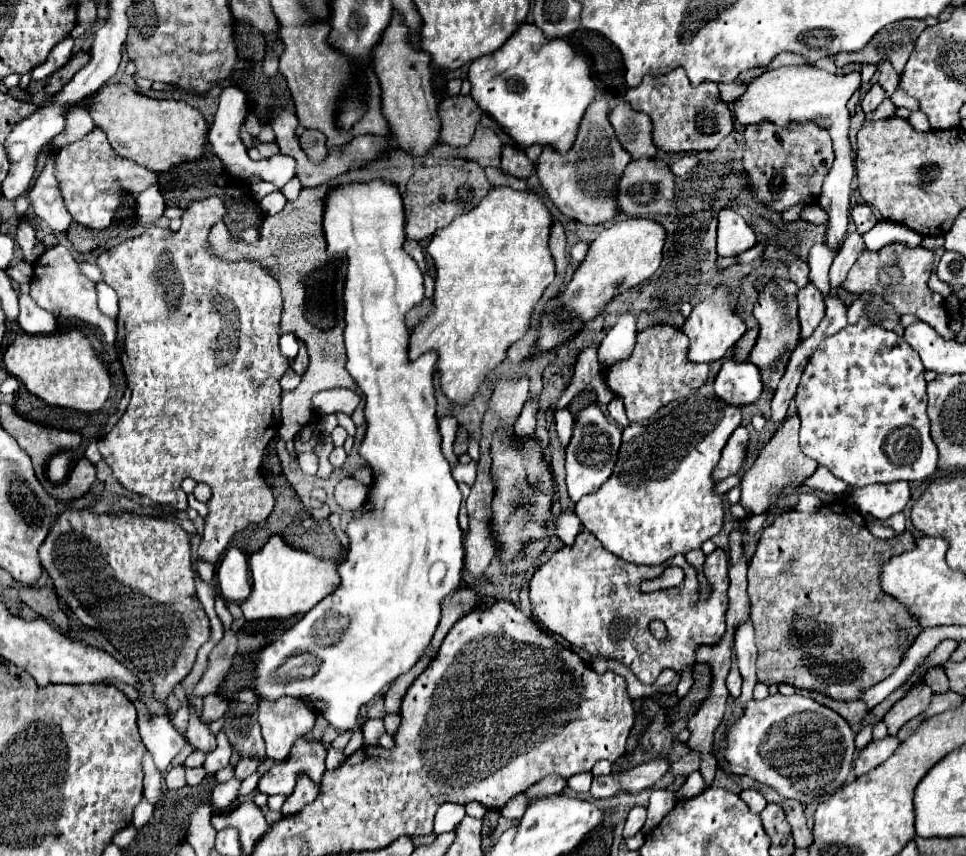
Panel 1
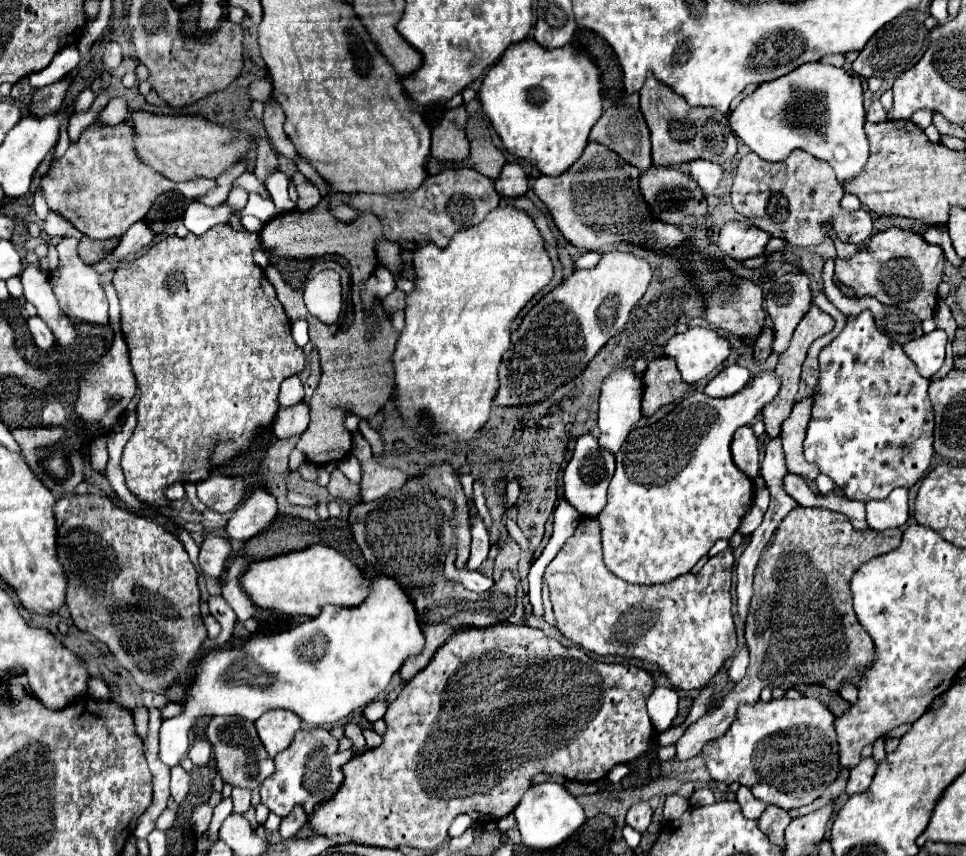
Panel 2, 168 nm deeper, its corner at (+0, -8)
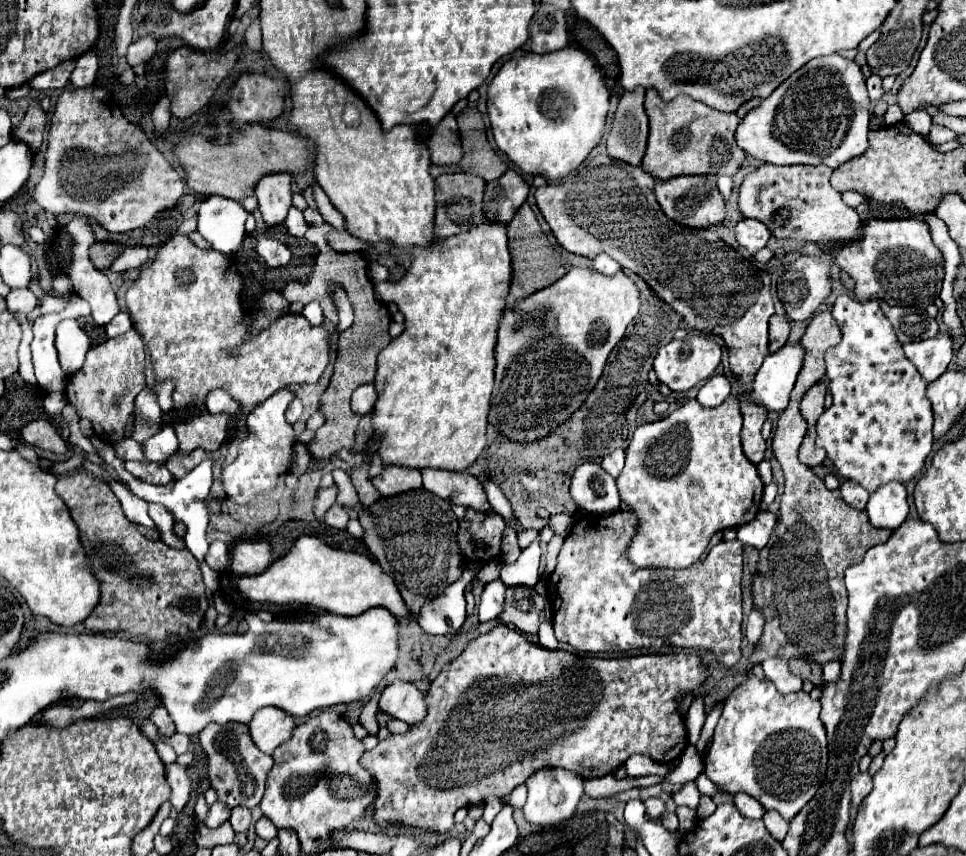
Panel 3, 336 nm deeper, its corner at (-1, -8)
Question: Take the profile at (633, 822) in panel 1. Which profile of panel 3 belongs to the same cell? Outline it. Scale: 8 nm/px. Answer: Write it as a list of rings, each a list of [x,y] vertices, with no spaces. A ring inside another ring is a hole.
[[[647,798],[647,800],[643,800],[643,806],[645,806],[645,812],[647,812],[647,816],[651,820],[659,818],[663,814],[663,810],[665,810],[665,804],[659,798]]]

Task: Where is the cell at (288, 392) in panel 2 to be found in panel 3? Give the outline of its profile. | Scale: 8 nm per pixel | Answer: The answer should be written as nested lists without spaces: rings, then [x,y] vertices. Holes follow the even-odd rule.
[[[283,388],[259,404],[247,414],[247,438],[239,448],[239,458],[233,464],[221,468],[219,484],[225,490],[227,500],[237,504],[247,504],[255,494],[267,492],[277,484],[277,476],[289,470],[293,456],[293,426],[285,420],[285,408],[295,398],[295,392]]]

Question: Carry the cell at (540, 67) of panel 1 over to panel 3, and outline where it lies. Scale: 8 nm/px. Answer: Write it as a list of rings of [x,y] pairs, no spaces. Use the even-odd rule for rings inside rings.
[[[565,46],[563,50],[549,54],[527,52],[505,62],[495,74],[489,84],[487,112],[493,138],[499,150],[503,150],[511,162],[515,162],[525,174],[539,174],[547,180],[559,180],[579,168],[589,152],[599,144],[609,112],[609,92],[589,54],[579,48]]]

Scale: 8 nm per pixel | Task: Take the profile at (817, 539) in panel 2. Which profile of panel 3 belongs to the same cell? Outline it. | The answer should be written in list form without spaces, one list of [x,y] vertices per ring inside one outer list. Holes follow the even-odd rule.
[[[819,312],[811,318],[805,334],[799,340],[799,346],[805,348],[803,368],[801,368],[797,382],[795,382],[795,388],[791,392],[789,406],[779,414],[777,426],[773,430],[773,452],[785,472],[785,492],[781,496],[781,508],[779,508],[777,524],[771,532],[771,538],[769,538],[767,546],[759,552],[757,572],[755,572],[755,578],[751,584],[753,608],[759,608],[759,612],[763,612],[765,626],[763,626],[763,636],[761,636],[759,644],[755,646],[753,654],[747,660],[747,674],[751,674],[753,668],[759,666],[765,658],[773,658],[773,656],[779,656],[783,660],[801,658],[801,660],[817,662],[821,666],[831,660],[841,660],[845,634],[847,634],[847,622],[845,622],[847,620],[847,616],[845,616],[847,592],[845,592],[845,584],[843,584],[843,572],[847,566],[861,562],[865,552],[871,546],[885,544],[893,534],[893,530],[887,530],[887,528],[873,528],[867,520],[865,510],[855,510],[855,508],[847,506],[839,498],[839,492],[827,490],[823,480],[817,478],[805,464],[799,464],[799,458],[797,458],[797,448],[801,446],[801,440],[807,432],[807,424],[799,414],[799,400],[825,374],[823,354],[827,348],[839,344],[839,340],[841,340],[841,330],[839,330],[835,318],[831,316],[831,312]]]

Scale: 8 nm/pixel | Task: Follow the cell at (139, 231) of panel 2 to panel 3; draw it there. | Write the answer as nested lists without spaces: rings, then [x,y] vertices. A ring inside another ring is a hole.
[[[127,246],[121,254],[119,260],[115,260],[115,264],[111,264],[113,272],[125,272],[131,268],[139,268],[147,262],[147,246]]]

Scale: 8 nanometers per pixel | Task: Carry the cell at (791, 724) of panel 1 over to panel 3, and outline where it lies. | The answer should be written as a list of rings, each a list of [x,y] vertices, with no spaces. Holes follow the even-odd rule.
[[[747,676],[725,700],[723,714],[717,722],[713,744],[703,758],[705,774],[723,792],[747,792],[763,804],[765,810],[777,810],[785,820],[791,820],[817,792],[827,772],[827,734],[819,720],[821,704],[805,692],[781,694],[769,680]]]

